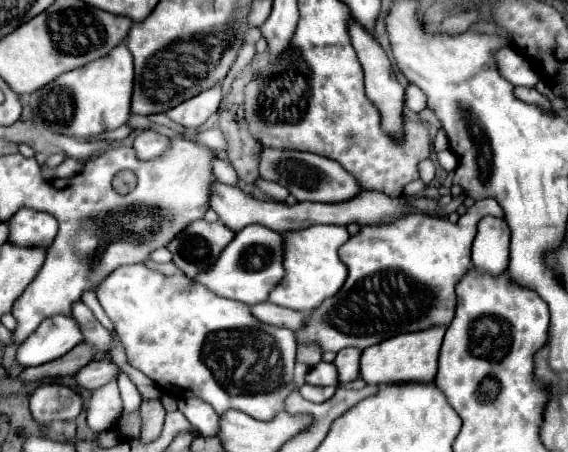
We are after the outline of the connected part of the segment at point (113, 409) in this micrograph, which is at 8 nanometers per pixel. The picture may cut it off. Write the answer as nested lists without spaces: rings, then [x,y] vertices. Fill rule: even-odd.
[[[114,380],[94,390],[88,402],[86,414],[88,414],[88,426],[92,430],[102,432],[102,430],[112,428],[114,420],[118,420],[118,416],[122,414],[122,400],[120,400],[120,392]]]

